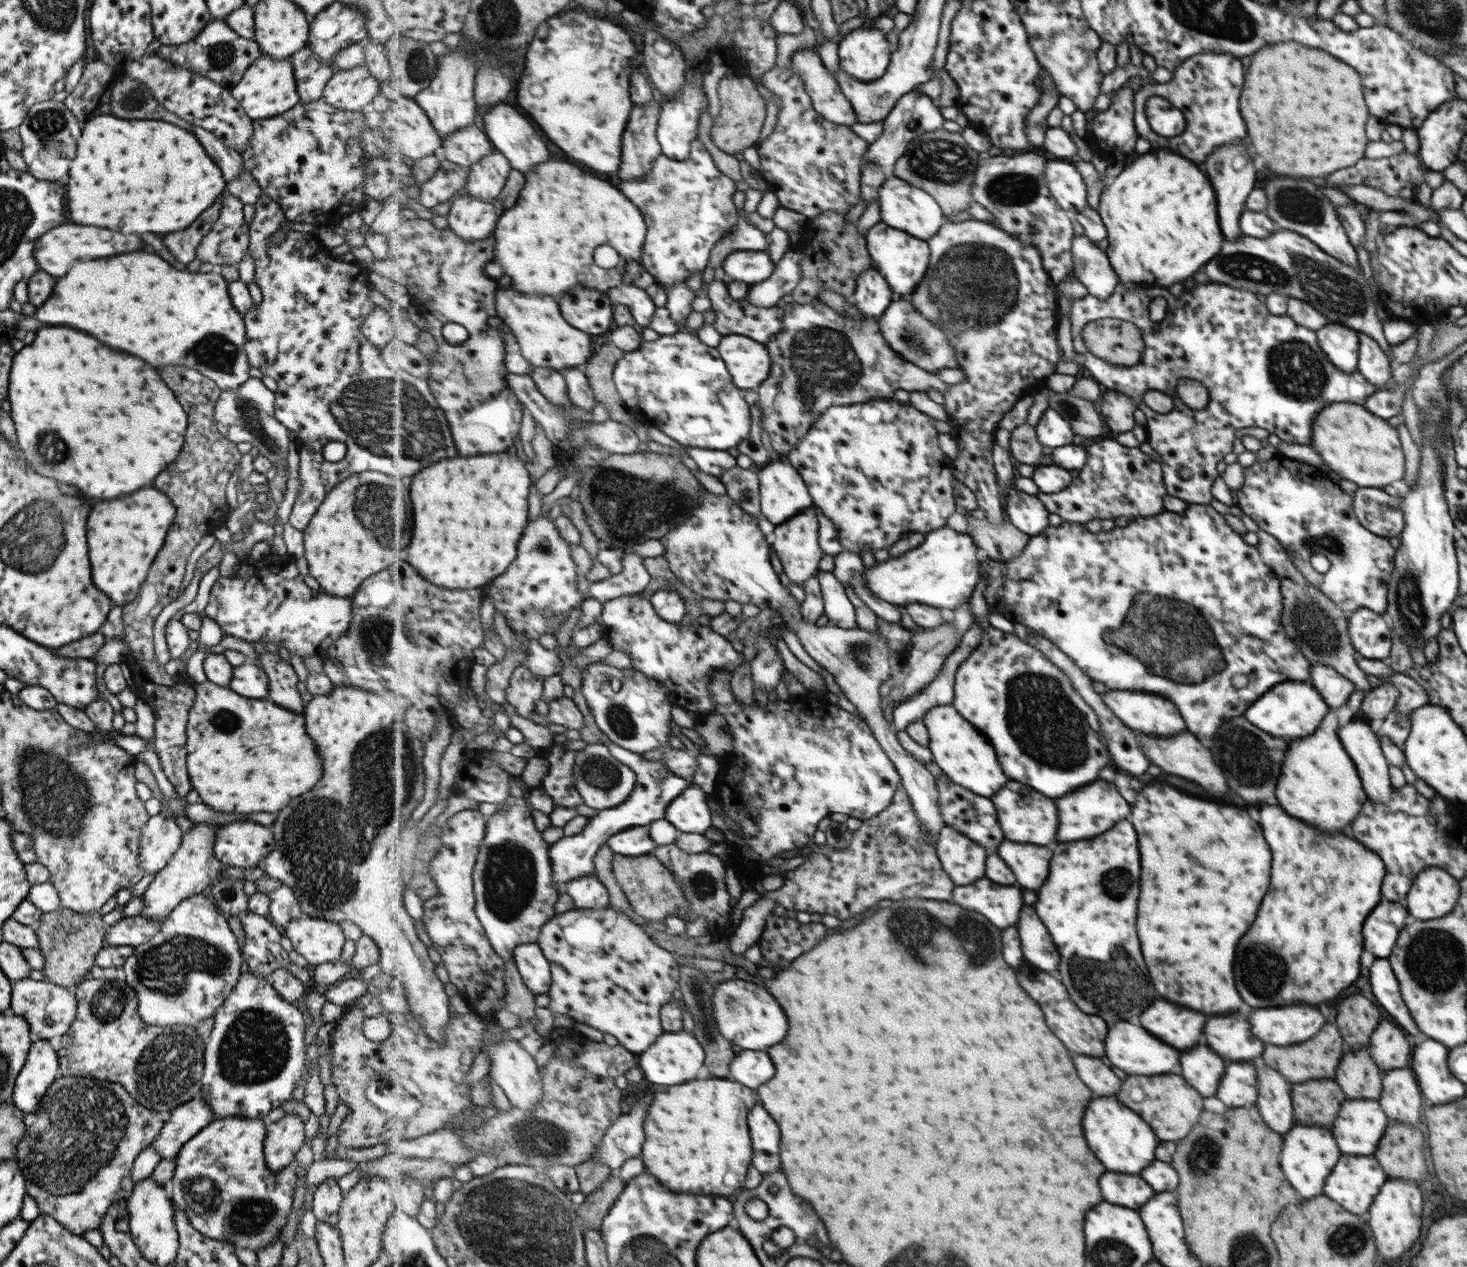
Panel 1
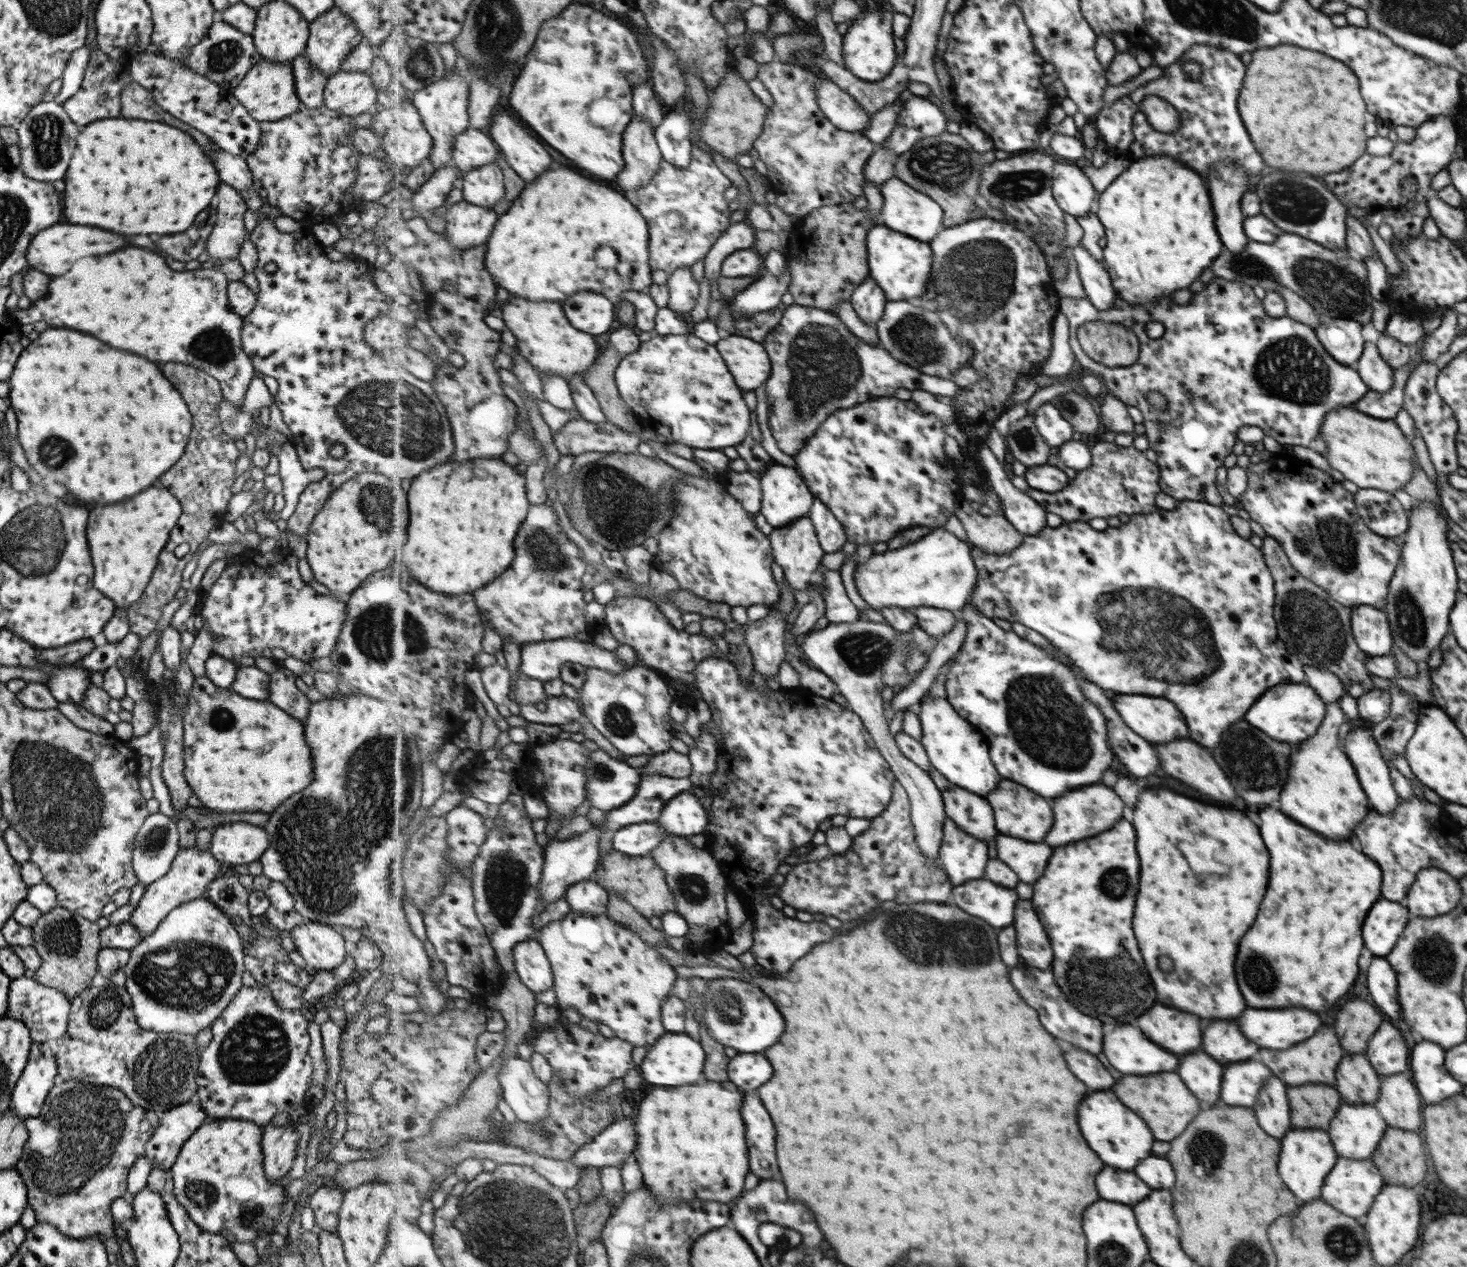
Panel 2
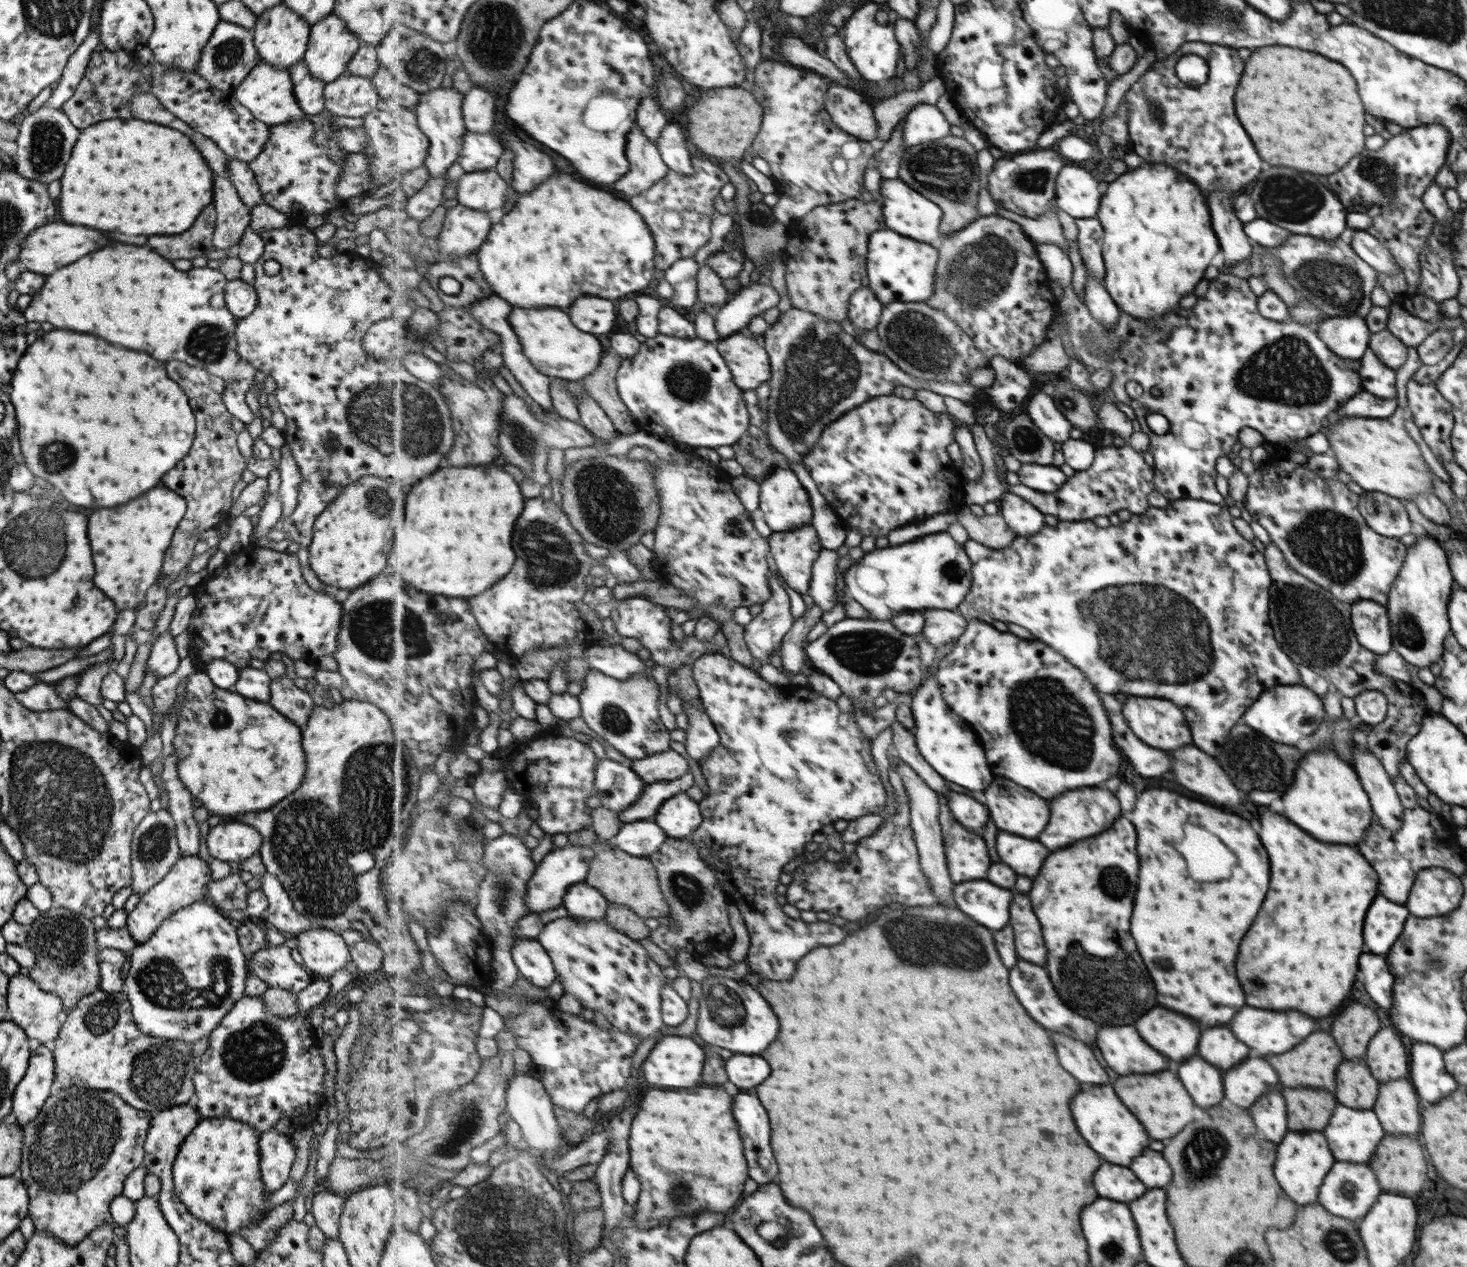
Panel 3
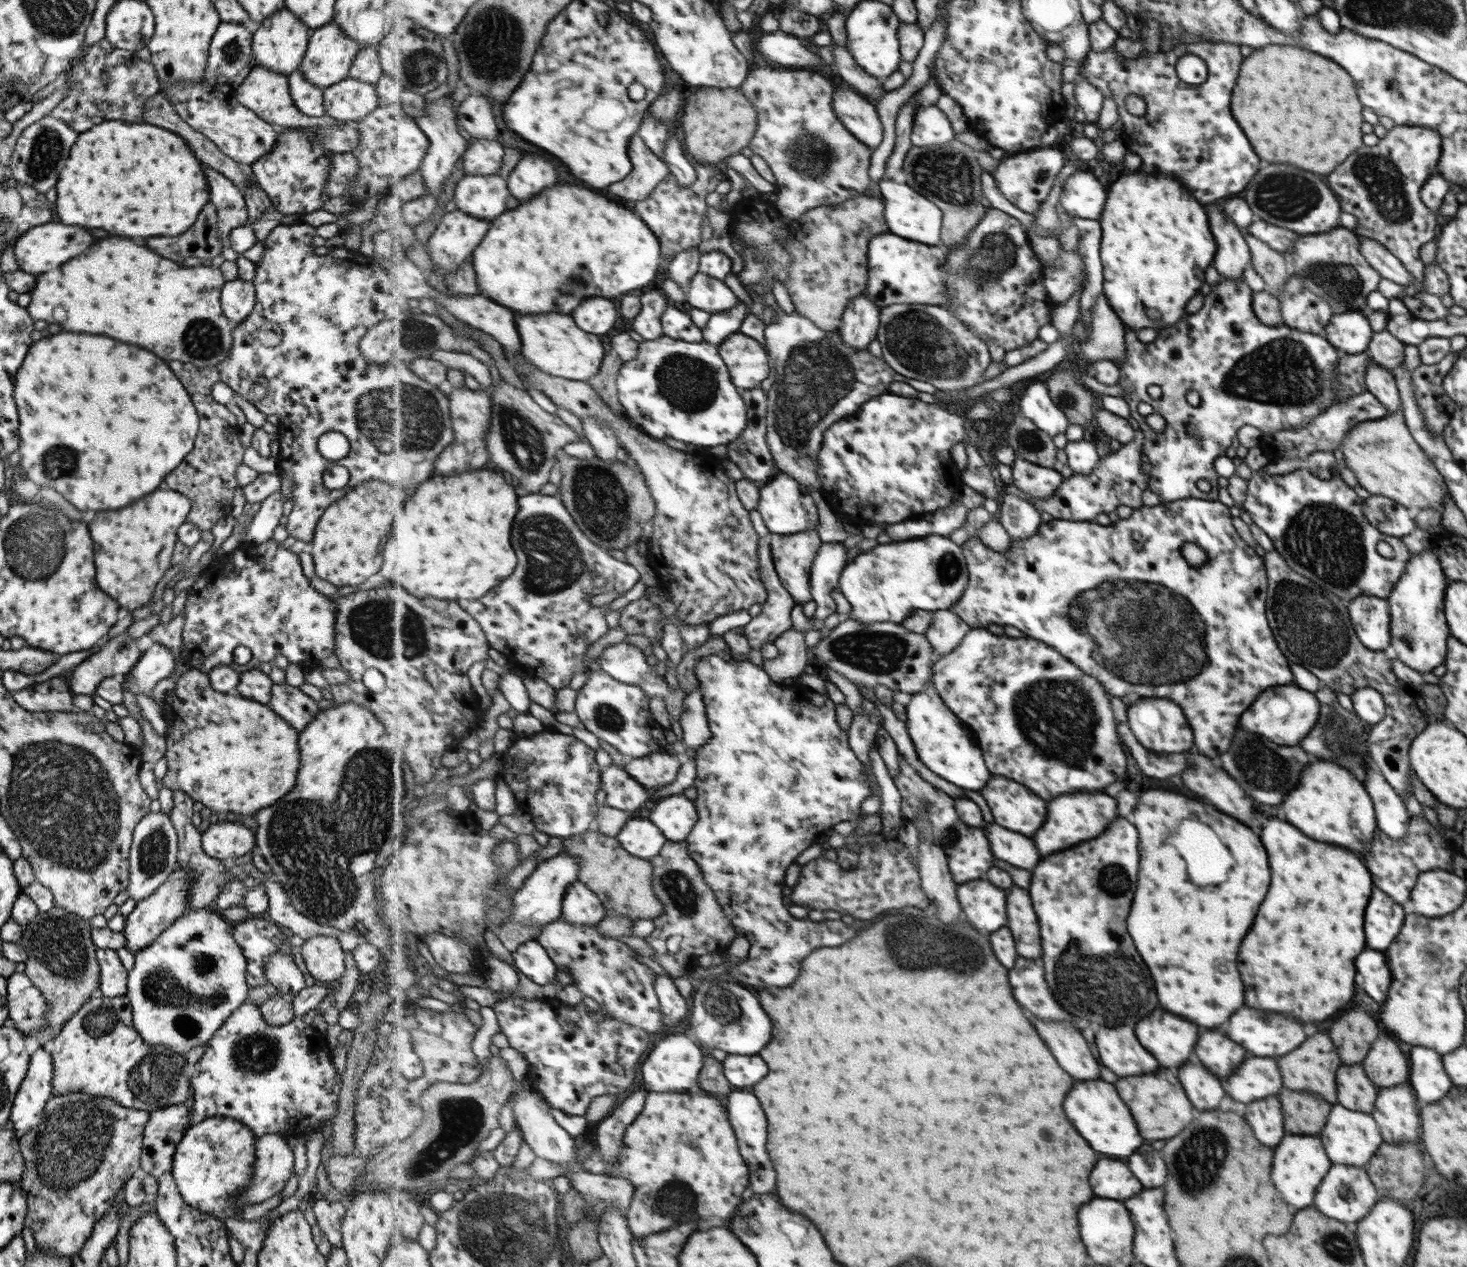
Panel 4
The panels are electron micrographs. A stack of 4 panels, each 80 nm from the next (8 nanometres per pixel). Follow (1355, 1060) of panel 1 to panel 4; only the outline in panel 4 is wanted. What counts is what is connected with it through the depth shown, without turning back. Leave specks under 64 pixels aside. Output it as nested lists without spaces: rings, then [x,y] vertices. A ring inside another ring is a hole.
[[[1359,1064],[1341,1066],[1337,1070],[1337,1102],[1349,1110],[1371,1113],[1375,1088]]]

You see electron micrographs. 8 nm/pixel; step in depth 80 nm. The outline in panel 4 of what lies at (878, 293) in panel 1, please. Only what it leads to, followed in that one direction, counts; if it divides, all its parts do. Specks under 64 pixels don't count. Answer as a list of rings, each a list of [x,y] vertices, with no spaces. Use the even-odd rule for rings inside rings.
[[[867,292],[853,298],[849,303],[838,331],[843,342],[853,352],[859,354],[863,350],[869,350],[869,346],[878,339],[881,330],[881,312]]]

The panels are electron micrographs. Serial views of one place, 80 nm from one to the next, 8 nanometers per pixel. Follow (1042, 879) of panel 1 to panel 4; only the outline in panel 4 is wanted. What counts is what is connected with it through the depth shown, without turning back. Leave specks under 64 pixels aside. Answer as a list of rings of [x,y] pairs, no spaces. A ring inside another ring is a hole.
[[[999,824],[989,826],[989,840],[993,842],[993,852],[997,858],[1025,870],[1035,870],[1041,854],[1035,842],[1019,832],[1011,832]]]

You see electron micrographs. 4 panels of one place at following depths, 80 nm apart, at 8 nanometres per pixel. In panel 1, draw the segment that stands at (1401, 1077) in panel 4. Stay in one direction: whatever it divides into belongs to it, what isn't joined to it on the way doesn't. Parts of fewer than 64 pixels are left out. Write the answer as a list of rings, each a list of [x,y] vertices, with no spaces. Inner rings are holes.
[[[1381,1019],[1371,1032],[1367,1047],[1370,1054],[1373,1050],[1373,1062],[1376,1062],[1381,1070],[1403,1068],[1409,1062],[1411,1048],[1403,1032],[1385,1019]]]

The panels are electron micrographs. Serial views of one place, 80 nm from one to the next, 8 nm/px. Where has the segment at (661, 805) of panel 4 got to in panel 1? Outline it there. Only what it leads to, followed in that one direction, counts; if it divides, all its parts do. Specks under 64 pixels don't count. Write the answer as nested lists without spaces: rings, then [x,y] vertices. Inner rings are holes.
[[[692,783],[673,800],[665,814],[665,820],[669,820],[681,833],[707,833],[713,829],[713,812],[709,808],[707,795],[701,786]]]

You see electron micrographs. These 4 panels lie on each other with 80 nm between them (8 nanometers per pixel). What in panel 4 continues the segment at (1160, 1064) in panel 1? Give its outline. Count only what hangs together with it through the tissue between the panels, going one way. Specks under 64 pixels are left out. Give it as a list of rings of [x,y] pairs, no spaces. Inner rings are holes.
[[[1101,1028],[1095,1032],[1095,1044],[1101,1064],[1117,1076],[1135,1076],[1153,1072],[1157,1060],[1135,1040],[1131,1028]]]

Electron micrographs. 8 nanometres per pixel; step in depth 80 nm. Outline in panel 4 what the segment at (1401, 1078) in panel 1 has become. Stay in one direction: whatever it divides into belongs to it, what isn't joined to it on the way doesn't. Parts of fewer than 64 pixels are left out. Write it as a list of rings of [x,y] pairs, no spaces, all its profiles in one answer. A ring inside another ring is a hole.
[[[1409,1086],[1381,1089],[1372,1117],[1382,1140],[1388,1143],[1415,1142],[1419,1136],[1419,1116]]]

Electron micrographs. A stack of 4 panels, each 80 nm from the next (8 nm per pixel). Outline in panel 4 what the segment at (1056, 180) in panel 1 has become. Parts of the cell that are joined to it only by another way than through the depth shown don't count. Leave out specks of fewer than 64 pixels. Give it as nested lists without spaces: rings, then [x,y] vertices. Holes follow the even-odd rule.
[[[1086,170],[1067,176],[1061,186],[1058,204],[1072,217],[1098,220],[1105,202],[1106,189]]]

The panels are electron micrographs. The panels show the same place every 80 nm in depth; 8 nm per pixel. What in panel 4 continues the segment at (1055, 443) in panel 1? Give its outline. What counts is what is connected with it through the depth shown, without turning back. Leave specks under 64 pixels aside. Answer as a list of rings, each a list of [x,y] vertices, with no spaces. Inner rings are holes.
[[[1028,381],[1018,400],[1021,413],[1030,418],[1041,430],[1054,438],[1058,434],[1064,434],[1068,418],[1065,418],[1064,411],[1052,399],[1047,383]]]

